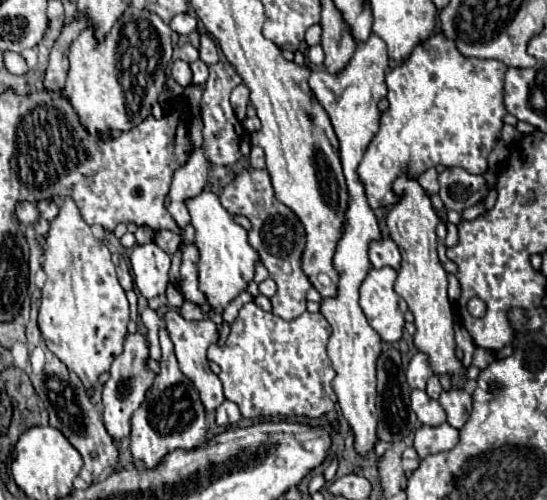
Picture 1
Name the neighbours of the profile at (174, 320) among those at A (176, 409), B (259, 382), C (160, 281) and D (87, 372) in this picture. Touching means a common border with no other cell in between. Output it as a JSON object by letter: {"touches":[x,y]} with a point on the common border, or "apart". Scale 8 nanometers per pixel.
{"A":{"touches":[181,370]},"B":{"touches":[222,387]},"C":"apart","D":"apart"}

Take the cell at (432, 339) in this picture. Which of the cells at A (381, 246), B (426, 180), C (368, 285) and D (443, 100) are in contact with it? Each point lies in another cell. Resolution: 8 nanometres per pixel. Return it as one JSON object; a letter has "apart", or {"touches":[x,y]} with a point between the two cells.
{"A":{"touches":[398,249]},"B":{"touches":[422,187]},"C":{"touches":[396,292]},"D":{"touches":[392,189]}}

